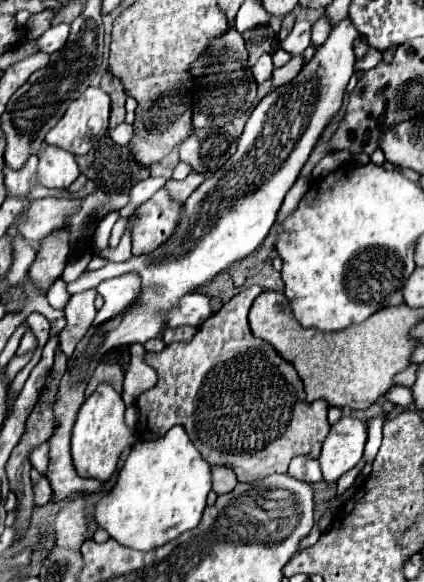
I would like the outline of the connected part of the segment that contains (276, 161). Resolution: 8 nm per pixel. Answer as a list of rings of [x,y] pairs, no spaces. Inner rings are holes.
[[[346,18],[340,26],[332,28],[328,40],[320,46],[320,50],[316,50],[314,58],[304,64],[292,84],[284,84],[284,88],[272,90],[254,108],[238,140],[238,152],[230,156],[230,160],[216,174],[212,174],[210,180],[200,184],[198,190],[194,190],[192,196],[184,202],[182,220],[176,228],[176,234],[168,242],[150,254],[132,256],[128,262],[108,262],[100,270],[84,272],[78,280],[66,284],[68,292],[82,292],[96,288],[96,284],[102,280],[134,270],[142,276],[142,296],[138,304],[132,306],[126,314],[116,316],[102,326],[90,328],[68,360],[68,370],[62,376],[58,394],[52,404],[56,428],[48,438],[50,464],[46,478],[52,488],[52,502],[68,500],[84,492],[98,492],[102,488],[102,482],[98,480],[80,478],[70,456],[70,432],[76,422],[76,414],[84,404],[84,390],[88,380],[92,378],[100,358],[116,346],[130,346],[136,342],[144,344],[150,338],[162,336],[166,328],[164,314],[168,308],[176,306],[180,296],[204,286],[232,262],[256,252],[276,222],[282,200],[296,182],[320,134],[342,106],[348,80],[354,72],[356,56],[352,44],[356,38],[358,32],[350,18]]]

